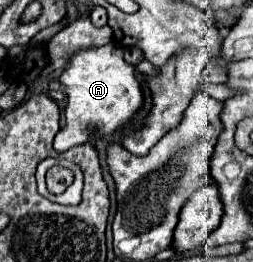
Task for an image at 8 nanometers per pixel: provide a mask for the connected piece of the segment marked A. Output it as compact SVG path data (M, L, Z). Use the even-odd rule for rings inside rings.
M117 43L79 49L67 59L67 67L61 73L59 81L67 95L67 107L65 107L67 125L57 133L53 143L55 151L59 153L75 145L87 143L91 135L109 137L119 127L129 123L143 103L143 93L139 87L135 67L131 67L123 59L123 49Z

